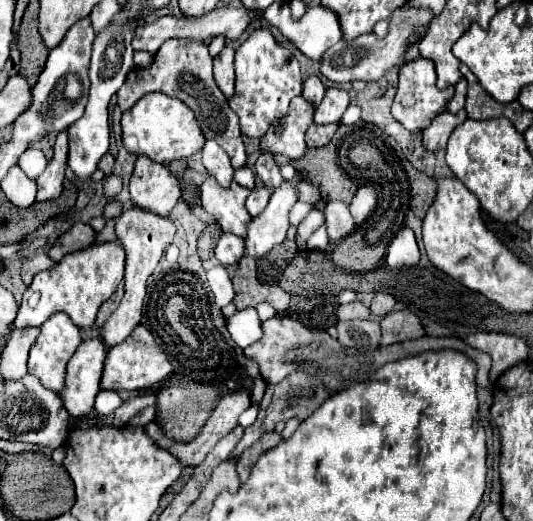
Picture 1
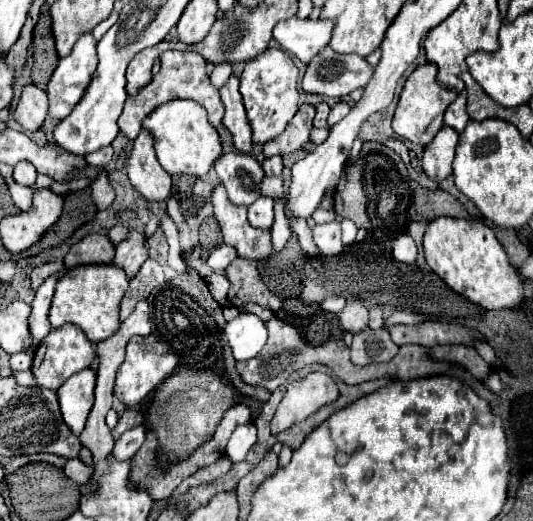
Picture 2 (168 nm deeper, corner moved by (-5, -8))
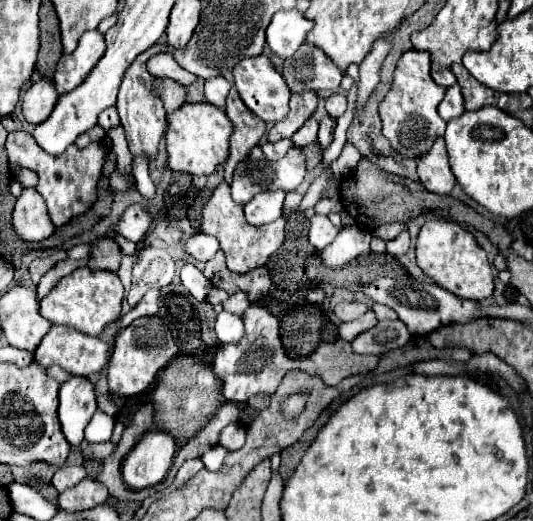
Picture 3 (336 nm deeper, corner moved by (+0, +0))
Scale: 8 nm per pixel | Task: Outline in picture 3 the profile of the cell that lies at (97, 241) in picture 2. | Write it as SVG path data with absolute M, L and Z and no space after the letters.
M101 238L95 242L91 260L89 260L89 268L91 270L111 270L117 272L121 266L121 248L117 246L117 242L113 238Z

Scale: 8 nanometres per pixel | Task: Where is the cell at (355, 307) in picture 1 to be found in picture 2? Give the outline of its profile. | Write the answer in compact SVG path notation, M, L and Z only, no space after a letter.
M350 302L338 316L346 332L356 334L368 326L368 310L362 302Z

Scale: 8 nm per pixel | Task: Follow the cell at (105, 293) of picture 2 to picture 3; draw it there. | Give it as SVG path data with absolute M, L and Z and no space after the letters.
M79 268L71 274L63 276L53 290L41 298L39 312L53 324L73 326L83 334L99 336L107 324L119 320L121 316L121 302L123 302L123 284L115 272L107 270L89 270Z

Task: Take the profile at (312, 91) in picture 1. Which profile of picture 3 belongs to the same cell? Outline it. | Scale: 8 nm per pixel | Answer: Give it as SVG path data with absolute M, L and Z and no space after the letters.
M325 118L321 124L319 124L319 144L323 150L329 148L331 140L333 140L333 130L335 130L335 120L333 118Z

